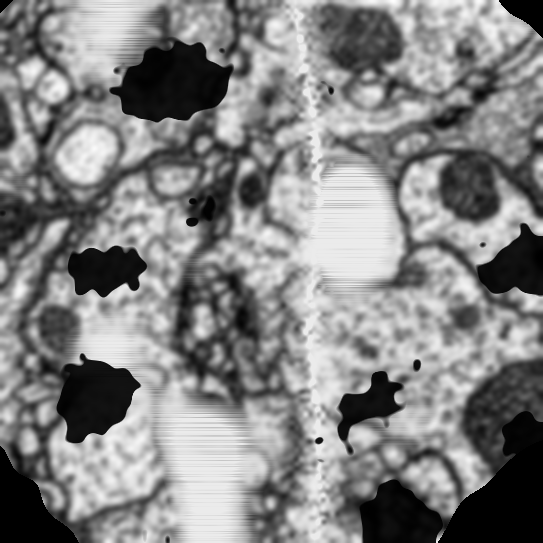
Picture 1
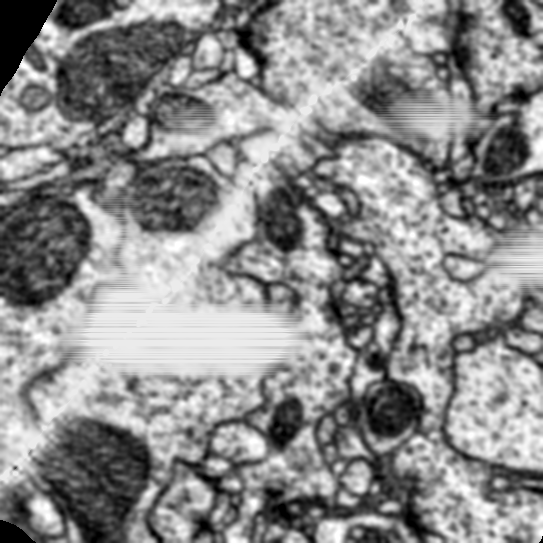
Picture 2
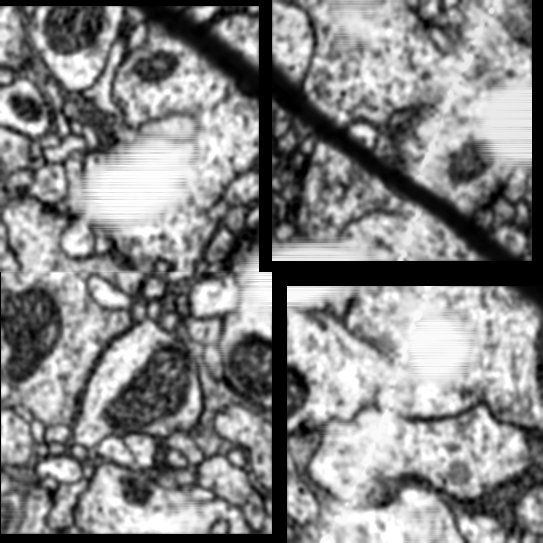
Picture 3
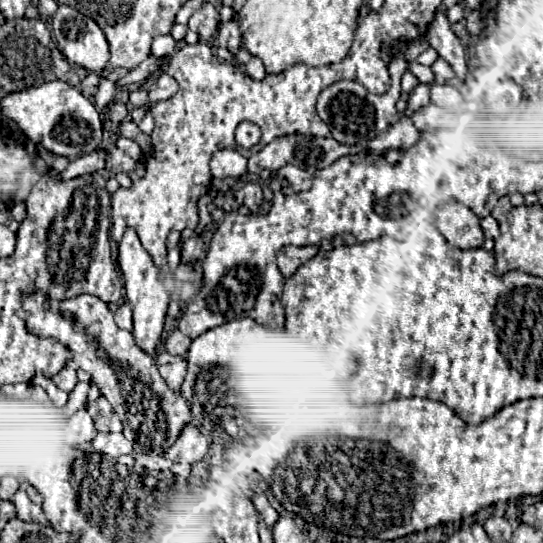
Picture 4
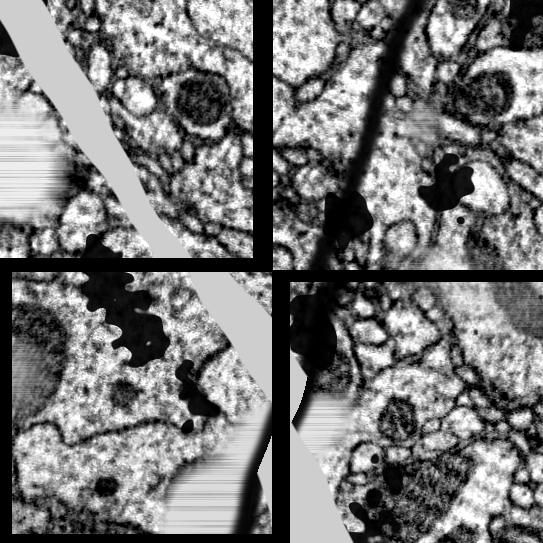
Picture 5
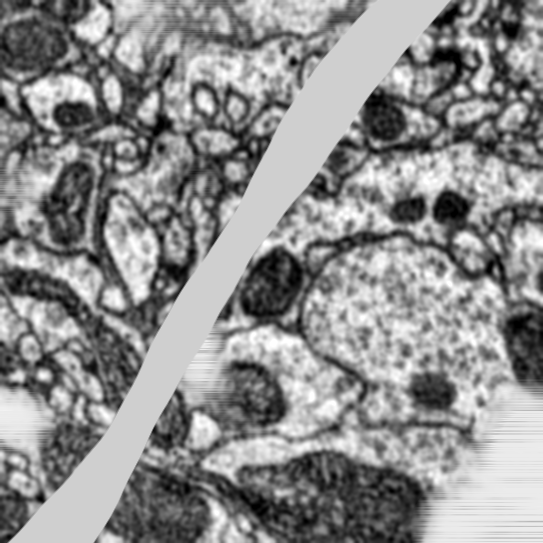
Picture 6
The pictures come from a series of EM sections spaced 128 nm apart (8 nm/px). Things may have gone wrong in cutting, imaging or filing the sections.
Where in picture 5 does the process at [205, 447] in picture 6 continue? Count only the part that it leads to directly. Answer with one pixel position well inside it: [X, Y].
[365, 459]

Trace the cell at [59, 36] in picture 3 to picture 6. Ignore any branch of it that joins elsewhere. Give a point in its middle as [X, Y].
[91, 20]

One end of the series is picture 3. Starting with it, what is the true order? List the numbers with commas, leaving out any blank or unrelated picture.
3, 1, 5, 2, 4, 6

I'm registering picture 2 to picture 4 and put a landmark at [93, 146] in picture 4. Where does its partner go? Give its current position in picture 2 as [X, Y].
[475, 169]

